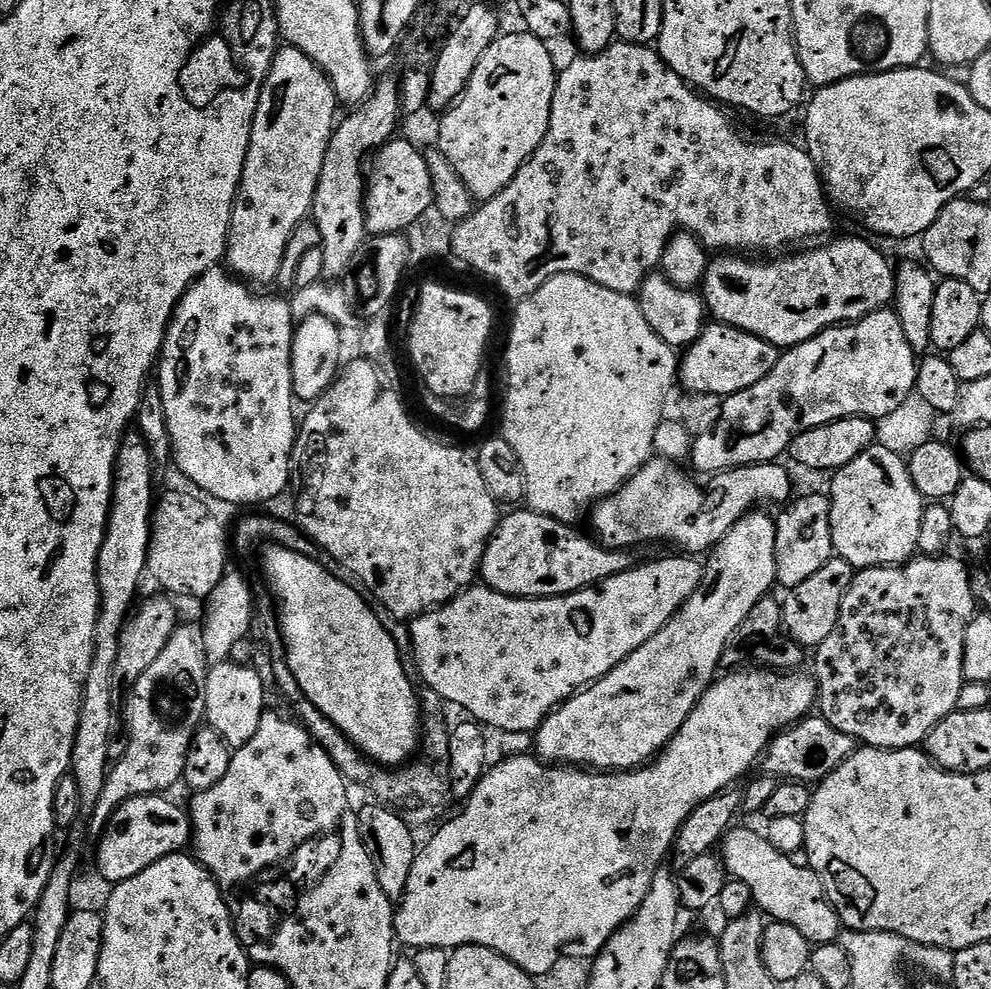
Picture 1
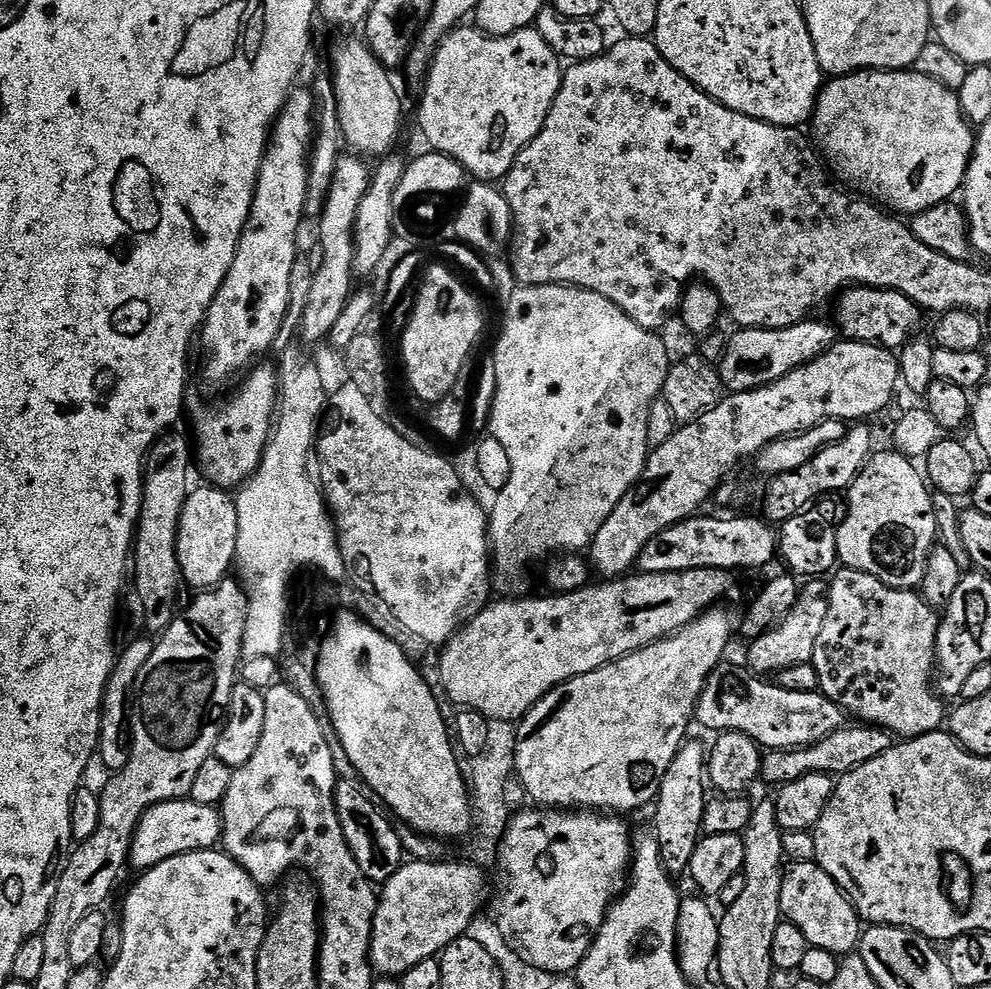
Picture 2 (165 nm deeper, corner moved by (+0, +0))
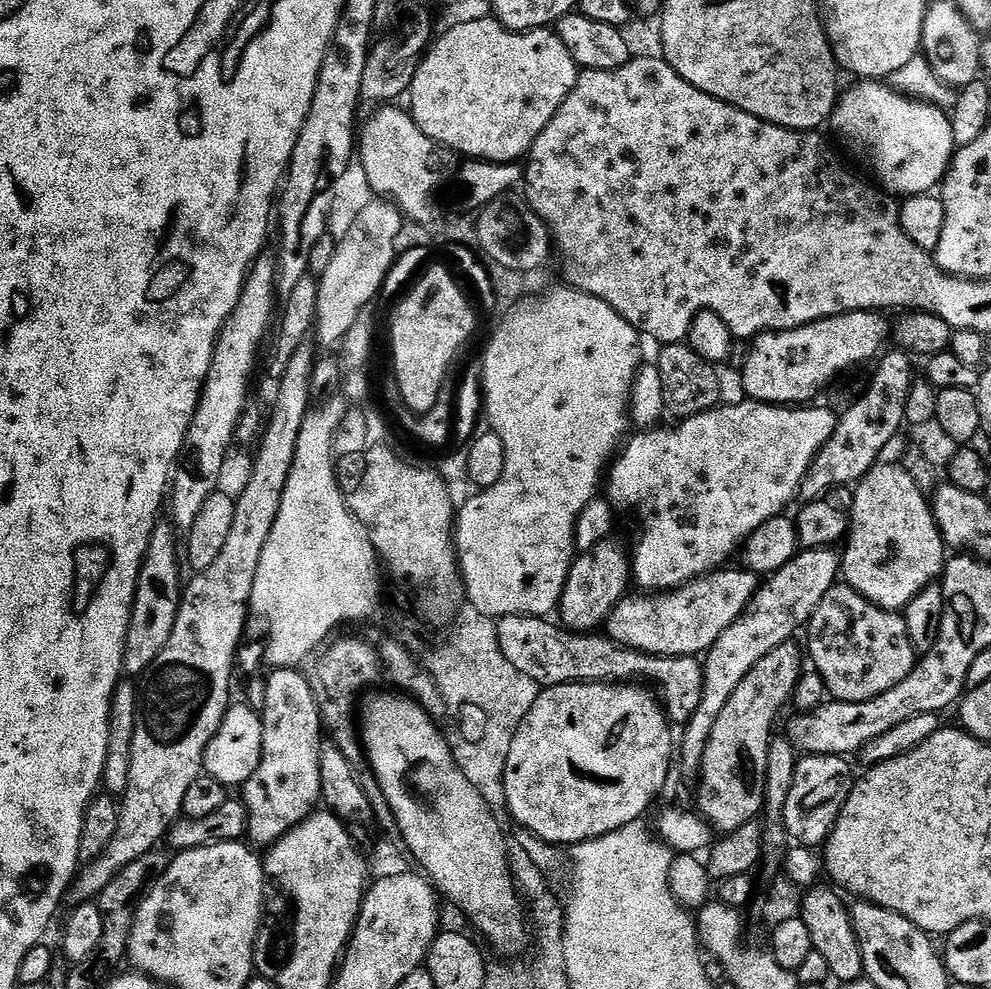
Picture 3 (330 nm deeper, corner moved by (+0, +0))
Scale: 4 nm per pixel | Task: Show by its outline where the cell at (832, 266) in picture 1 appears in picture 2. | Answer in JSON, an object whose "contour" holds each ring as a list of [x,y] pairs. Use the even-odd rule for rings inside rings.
{"contour":[[[849,286],[839,293],[835,304],[835,323],[847,339],[861,340],[863,344],[877,344],[879,348],[889,350],[899,350],[913,339],[915,332],[912,331],[919,326],[922,316],[922,309],[913,300],[889,288]]]}

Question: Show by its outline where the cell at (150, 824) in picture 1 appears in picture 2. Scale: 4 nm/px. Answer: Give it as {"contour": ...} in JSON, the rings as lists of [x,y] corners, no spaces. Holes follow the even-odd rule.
{"contour":[[[191,798],[150,806],[136,827],[128,858],[131,867],[147,870],[187,852],[206,852],[221,843],[224,831],[220,809],[214,804],[199,804]]]}

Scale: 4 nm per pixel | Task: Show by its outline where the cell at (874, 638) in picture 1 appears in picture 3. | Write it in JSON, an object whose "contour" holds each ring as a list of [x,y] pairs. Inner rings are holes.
{"contour":[[[843,582],[833,584],[832,589],[826,594],[826,598],[822,598],[822,602],[818,602],[818,606],[814,610],[814,614],[809,618],[806,625],[806,633],[808,632],[808,648],[806,644],[806,652],[812,655],[811,667],[824,679],[827,688],[827,695],[832,700],[841,700],[842,702],[866,702],[870,698],[878,698],[882,694],[886,694],[886,690],[890,690],[894,686],[898,686],[898,682],[902,682],[902,678],[906,678],[912,672],[912,667],[916,665],[918,654],[912,647],[908,635],[906,634],[906,622],[903,615],[899,611],[889,610],[887,608],[879,608],[876,604],[860,596],[853,590],[851,586]]]}

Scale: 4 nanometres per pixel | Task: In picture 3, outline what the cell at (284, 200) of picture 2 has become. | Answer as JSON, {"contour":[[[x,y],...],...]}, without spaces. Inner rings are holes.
{"contour":[[[257,262],[252,265],[244,289],[238,298],[238,306],[224,323],[220,337],[216,339],[214,358],[204,379],[204,389],[194,410],[194,418],[186,430],[184,445],[172,469],[170,481],[170,508],[175,531],[187,534],[194,526],[194,518],[202,511],[206,498],[217,491],[220,475],[224,472],[224,459],[228,456],[228,446],[233,443],[236,423],[244,409],[244,394],[248,388],[248,378],[256,364],[256,351],[268,332],[268,322],[272,318],[272,300],[277,297],[274,268],[271,263]]]}

